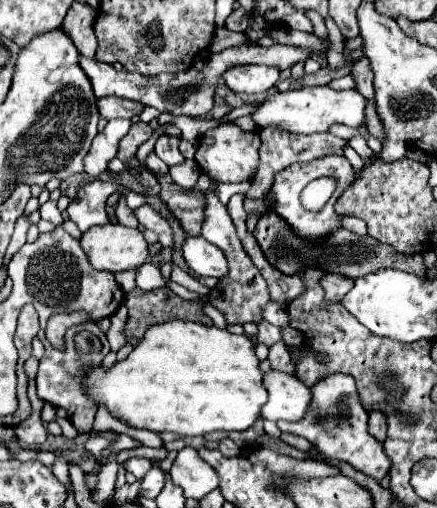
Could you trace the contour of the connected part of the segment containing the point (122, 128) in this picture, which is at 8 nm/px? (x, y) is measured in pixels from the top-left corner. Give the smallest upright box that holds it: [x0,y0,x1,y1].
[83,118,132,178]

